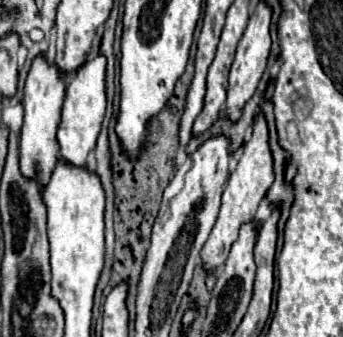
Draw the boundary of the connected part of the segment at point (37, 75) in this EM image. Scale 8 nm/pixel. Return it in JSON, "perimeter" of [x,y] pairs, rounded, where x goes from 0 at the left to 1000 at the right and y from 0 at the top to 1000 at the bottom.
{"perimeter":[[[117,160],[99,172],[93,202],[76,231],[70,261],[70,368],[58,392],[58,510],[82,534],[105,534],[117,564],[128,570],[146,516],[169,481],[169,362],[175,362],[175,326],[187,297],[187,226],[169,214],[163,190],[140,196],[134,160]]]}

